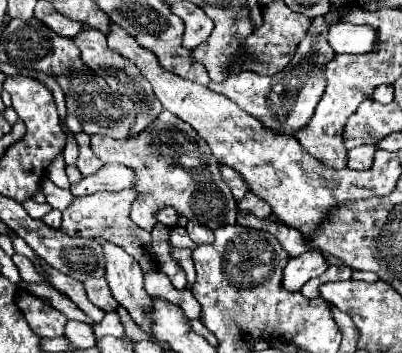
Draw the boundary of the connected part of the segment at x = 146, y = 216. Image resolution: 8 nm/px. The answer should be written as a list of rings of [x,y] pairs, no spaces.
[[[163,111],[153,125],[131,139],[93,135],[91,149],[103,163],[121,163],[135,169],[135,189],[141,199],[135,201],[131,219],[145,231],[155,227],[155,211],[163,205],[171,205],[179,215],[199,221],[211,229],[235,223],[237,203],[221,177],[221,165],[215,161],[211,149],[207,149],[207,143],[195,133],[195,129],[173,113]]]

